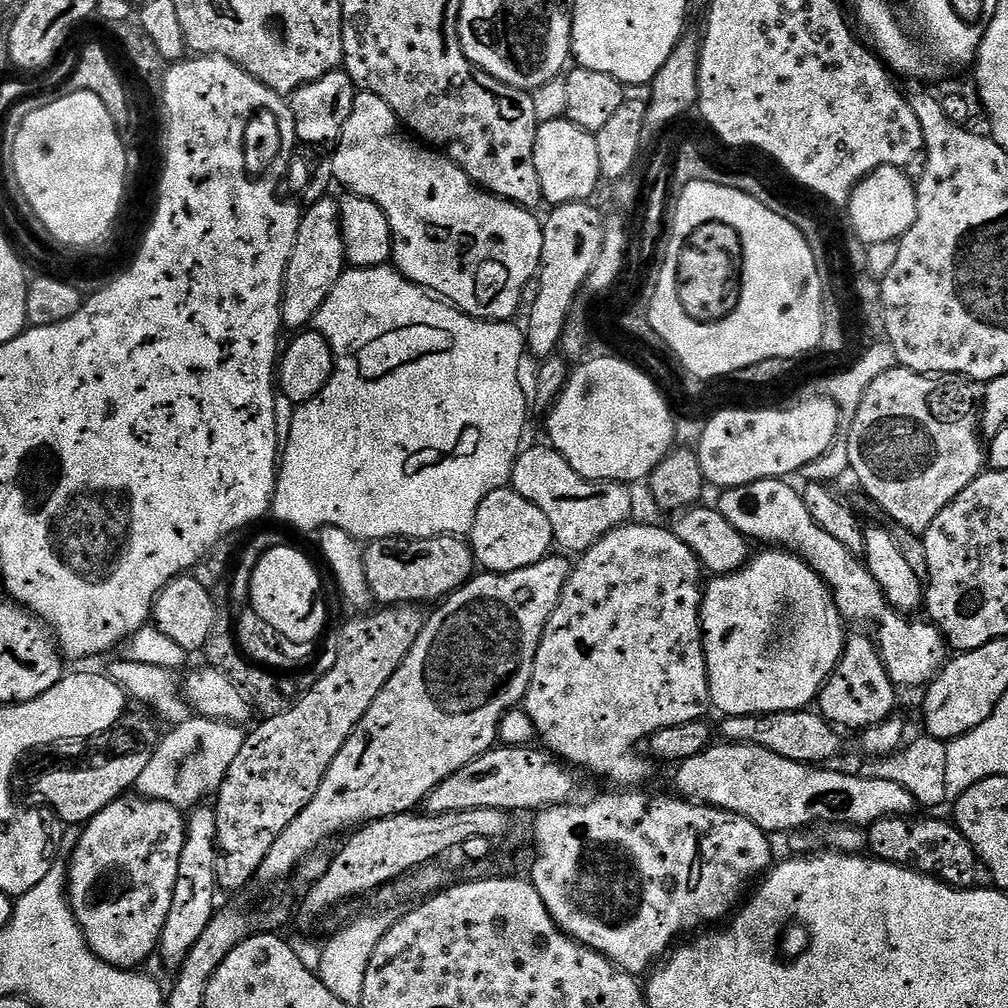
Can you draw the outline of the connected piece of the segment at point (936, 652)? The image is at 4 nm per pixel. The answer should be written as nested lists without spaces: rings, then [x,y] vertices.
[[[781,478],[723,489],[718,501],[722,518],[726,518],[726,522],[730,522],[730,526],[748,537],[749,541],[761,540],[764,543],[761,545],[779,546],[801,556],[828,583],[845,621],[857,620],[864,627],[861,629],[875,639],[880,661],[893,685],[905,684],[908,688],[917,689],[927,685],[946,660],[946,645],[940,631],[931,622],[912,620],[916,618],[897,612],[889,604],[878,582],[874,582],[874,574],[870,574],[863,559],[857,553],[846,550],[846,546],[832,535],[826,534],[826,530],[810,518],[810,510],[806,510],[806,502],[802,502],[800,492],[788,484],[791,483]]]

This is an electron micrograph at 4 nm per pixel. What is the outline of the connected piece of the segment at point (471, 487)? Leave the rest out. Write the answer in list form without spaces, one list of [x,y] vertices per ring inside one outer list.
[[[381,266],[378,268],[354,268],[349,267],[338,278],[338,282],[334,286],[334,290],[330,290],[330,294],[322,302],[322,306],[318,310],[314,321],[315,331],[321,332],[328,340],[328,345],[332,348],[332,376],[326,382],[326,386],[314,398],[310,398],[306,403],[299,405],[295,409],[296,412],[292,416],[292,421],[286,424],[286,439],[282,444],[282,455],[278,460],[278,471],[276,474],[276,493],[272,499],[273,517],[277,516],[284,524],[289,524],[292,528],[301,528],[304,532],[315,533],[322,528],[337,528],[338,530],[346,530],[346,534],[355,536],[361,542],[371,542],[373,540],[381,540],[382,538],[390,538],[391,536],[407,536],[409,540],[425,540],[426,538],[434,538],[435,536],[459,536],[467,537],[474,526],[474,514],[478,514],[478,506],[482,502],[482,498],[486,498],[486,494],[490,494],[494,490],[505,487],[511,481],[512,467],[517,456],[522,451],[522,443],[520,439],[524,436],[524,427],[528,424],[528,404],[530,408],[530,400],[524,397],[524,388],[520,385],[520,363],[526,357],[526,336],[523,331],[520,332],[515,328],[515,323],[507,320],[476,320],[472,316],[467,316],[464,312],[459,312],[457,308],[453,308],[451,304],[437,298],[435,295],[429,294],[425,289],[413,284],[396,271],[392,266]]]

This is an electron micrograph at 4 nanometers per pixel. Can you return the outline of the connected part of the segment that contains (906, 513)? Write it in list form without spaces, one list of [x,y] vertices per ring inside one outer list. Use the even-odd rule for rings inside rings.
[[[895,367],[886,370],[886,374],[882,374],[882,378],[874,378],[874,382],[870,382],[870,386],[866,390],[866,394],[862,398],[862,402],[856,409],[852,420],[852,425],[847,425],[848,445],[846,451],[848,454],[848,468],[850,472],[856,475],[856,480],[861,484],[863,495],[867,496],[873,505],[877,504],[890,519],[893,525],[905,528],[917,534],[923,534],[928,529],[930,522],[934,522],[934,518],[938,518],[938,514],[950,502],[954,502],[954,498],[958,498],[958,494],[962,494],[962,490],[966,490],[966,486],[970,486],[970,482],[974,482],[976,477],[986,468],[986,452],[982,447],[980,431],[980,410],[982,404],[978,399],[978,388],[973,381],[963,376],[953,376],[951,374],[929,374],[926,372],[915,372],[909,368]]]

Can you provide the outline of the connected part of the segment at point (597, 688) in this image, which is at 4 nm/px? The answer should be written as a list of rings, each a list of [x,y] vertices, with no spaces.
[[[635,522],[621,524],[620,527],[610,530],[598,542],[594,542],[594,546],[590,546],[582,553],[579,559],[575,561],[570,578],[566,582],[566,586],[560,595],[558,606],[554,610],[554,614],[550,614],[550,622],[546,622],[546,626],[544,627],[544,633],[540,639],[540,645],[538,646],[538,654],[534,658],[534,670],[530,678],[530,686],[522,701],[522,707],[524,711],[527,712],[530,722],[534,722],[539,743],[543,745],[547,751],[551,752],[553,756],[567,762],[573,769],[579,770],[579,768],[585,768],[586,771],[593,772],[596,776],[605,776],[606,779],[613,780],[616,784],[640,784],[651,774],[654,764],[651,759],[645,758],[645,760],[643,760],[643,758],[635,752],[636,743],[638,743],[639,740],[641,740],[641,742],[647,741],[660,728],[669,728],[670,726],[678,726],[679,724],[701,719],[701,717],[705,715],[703,712],[706,710],[709,711],[708,667],[706,666],[706,658],[704,657],[704,633],[700,631],[700,602],[702,599],[702,579],[700,580],[700,572],[702,573],[700,560],[690,550],[690,546],[686,546],[686,542],[682,542],[676,537],[675,531],[668,529],[667,532],[666,529],[655,528],[652,524],[635,524]]]

